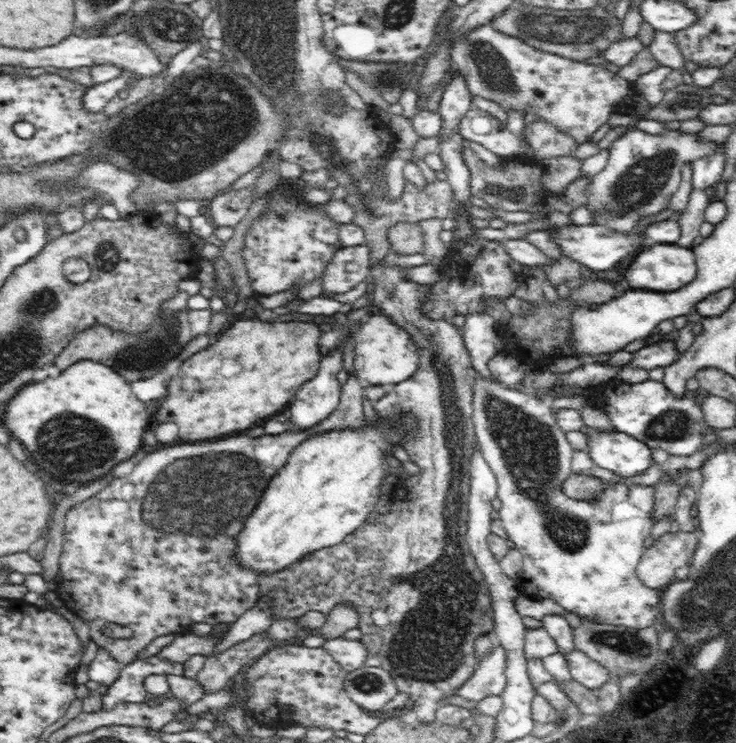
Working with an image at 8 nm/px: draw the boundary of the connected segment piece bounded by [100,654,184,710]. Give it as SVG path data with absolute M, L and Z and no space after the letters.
M157 655L140 659L130 665L124 665L116 682L109 686L106 693L100 696L101 710L112 710L120 702L140 704L145 701L143 692L143 678L151 674L175 674L182 676L184 664L162 660Z

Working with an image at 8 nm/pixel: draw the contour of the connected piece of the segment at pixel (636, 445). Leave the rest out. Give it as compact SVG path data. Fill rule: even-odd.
M615 430L588 432L587 451L596 466L630 478L643 473L653 464L652 452L643 442Z

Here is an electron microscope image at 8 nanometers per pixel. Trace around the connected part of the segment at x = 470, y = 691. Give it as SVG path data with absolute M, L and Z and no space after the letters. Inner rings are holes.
M493 646L477 664L473 675L460 686L456 695L478 702L486 696L502 694L506 685L506 670L504 647Z

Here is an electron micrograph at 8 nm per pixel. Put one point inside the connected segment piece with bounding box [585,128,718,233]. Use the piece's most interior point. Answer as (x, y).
(643, 172)

